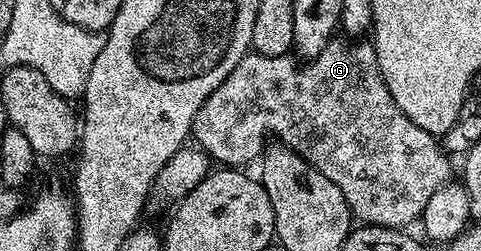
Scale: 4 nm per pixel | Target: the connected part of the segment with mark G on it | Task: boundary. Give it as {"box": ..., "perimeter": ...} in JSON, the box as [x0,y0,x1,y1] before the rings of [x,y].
{"box":[191,37,451,229],"perimeter":[[[334,37],[319,57],[302,63],[292,54],[263,57],[250,53],[243,56],[219,89],[203,101],[199,113],[195,113],[191,139],[210,160],[217,162],[218,159],[221,162],[218,164],[229,169],[241,169],[252,159],[253,162],[260,160],[268,135],[274,135],[280,146],[290,147],[296,155],[307,160],[327,177],[327,181],[335,181],[335,185],[343,189],[354,220],[370,227],[405,229],[408,223],[416,224],[435,189],[451,179],[449,159],[441,152],[437,144],[440,142],[431,133],[419,129],[419,125],[395,105],[391,89],[387,89],[387,81],[383,81],[379,57],[369,41]]]}

